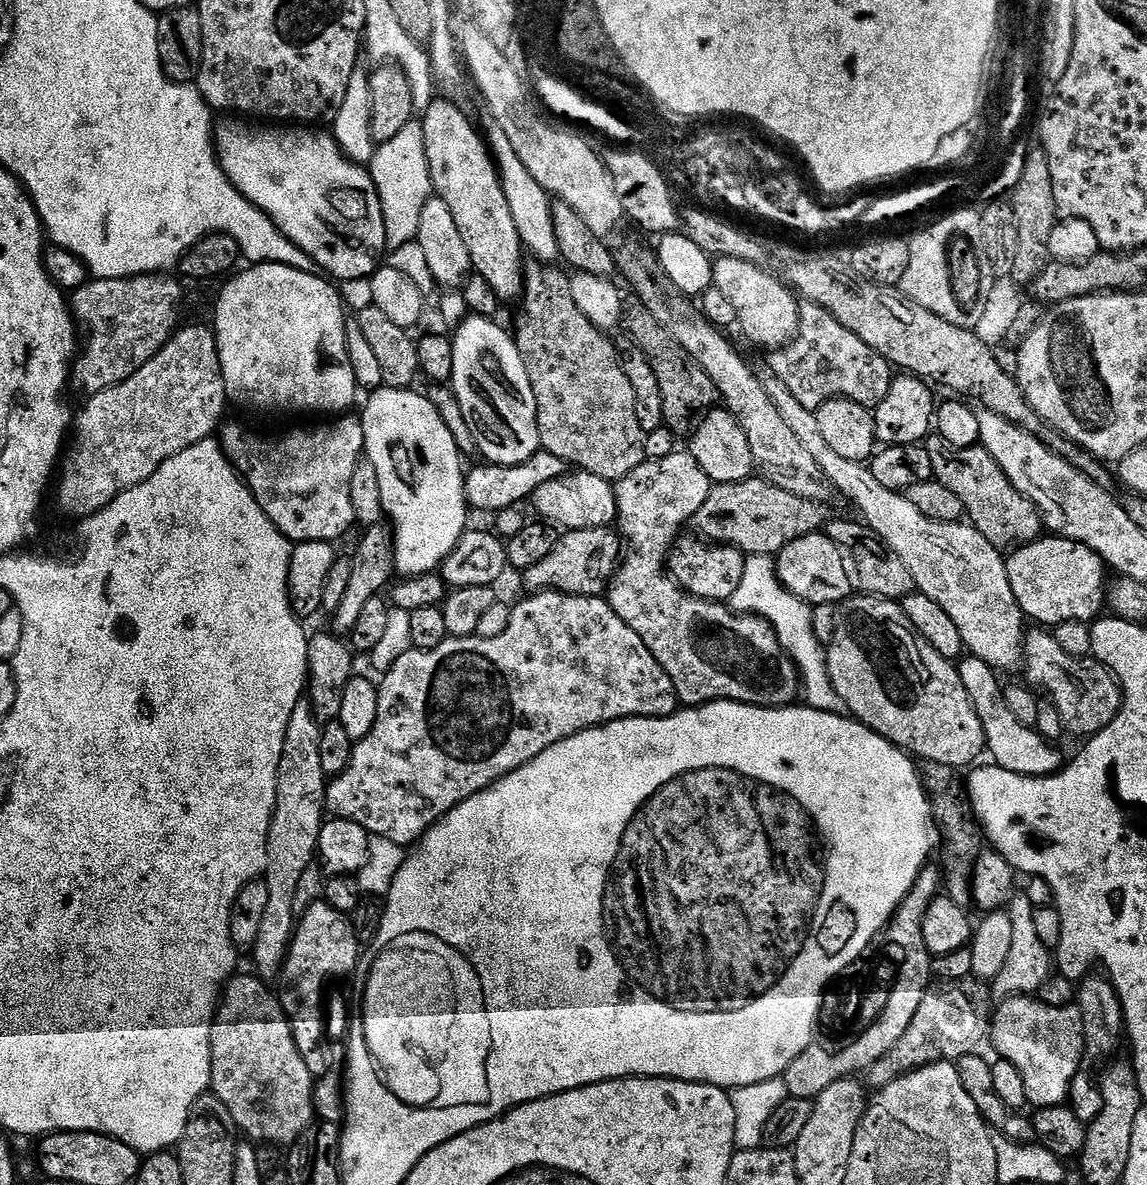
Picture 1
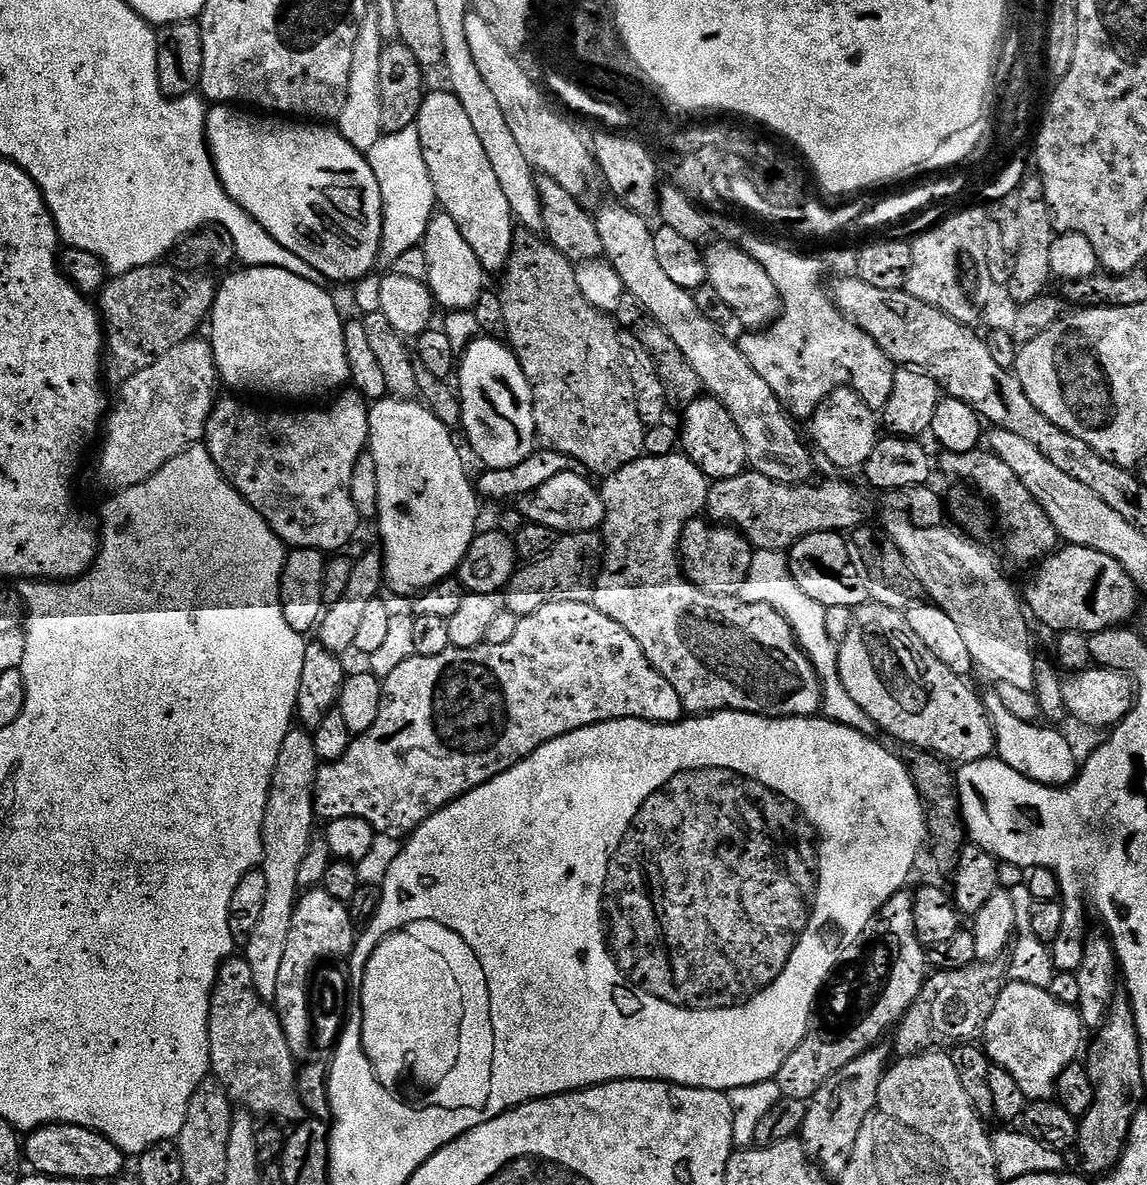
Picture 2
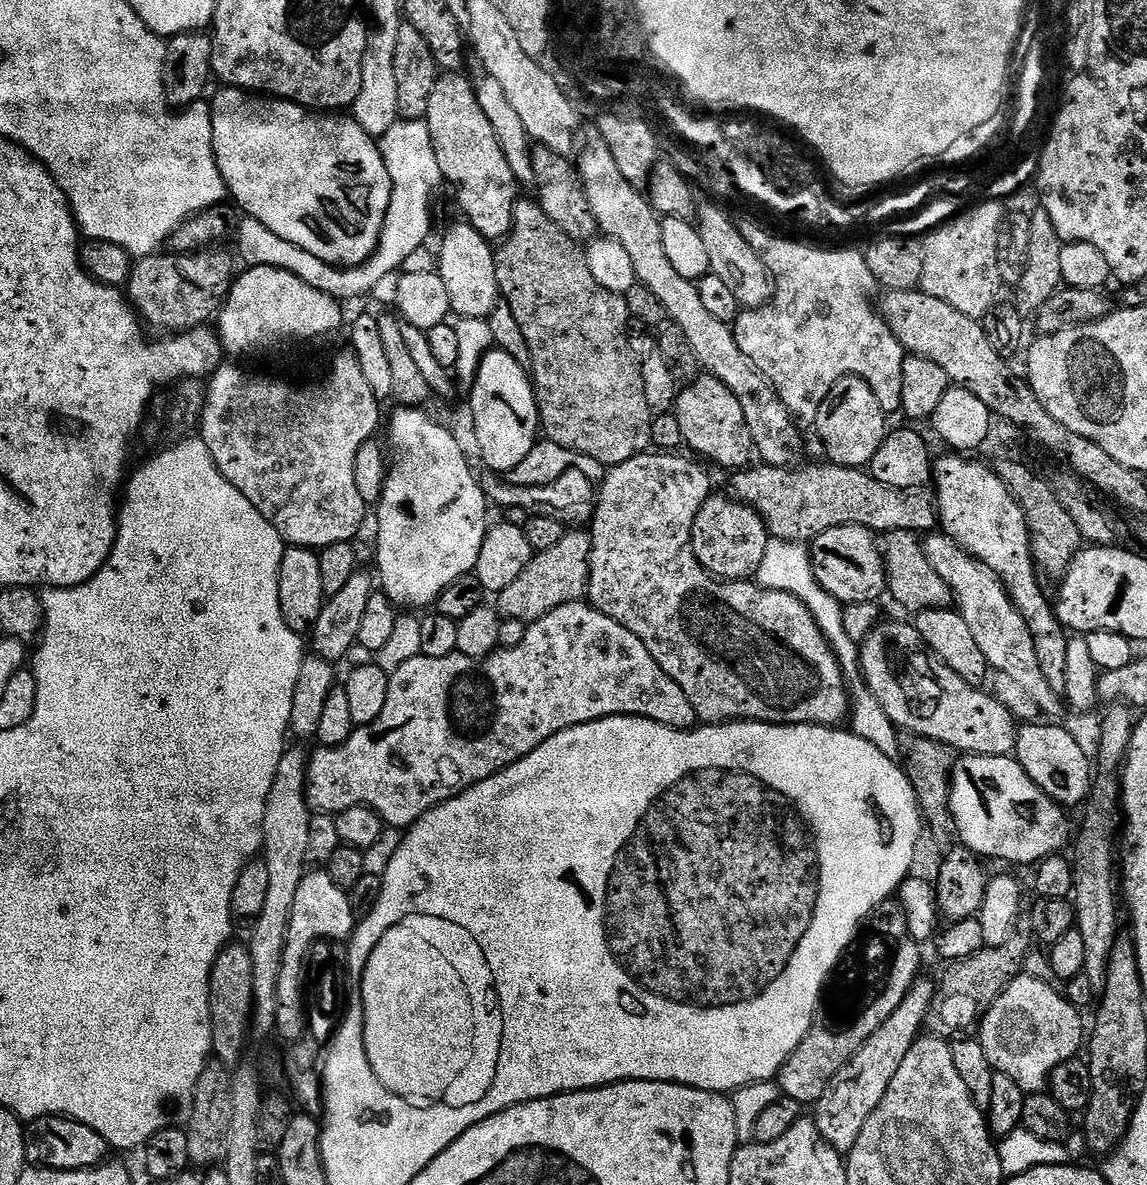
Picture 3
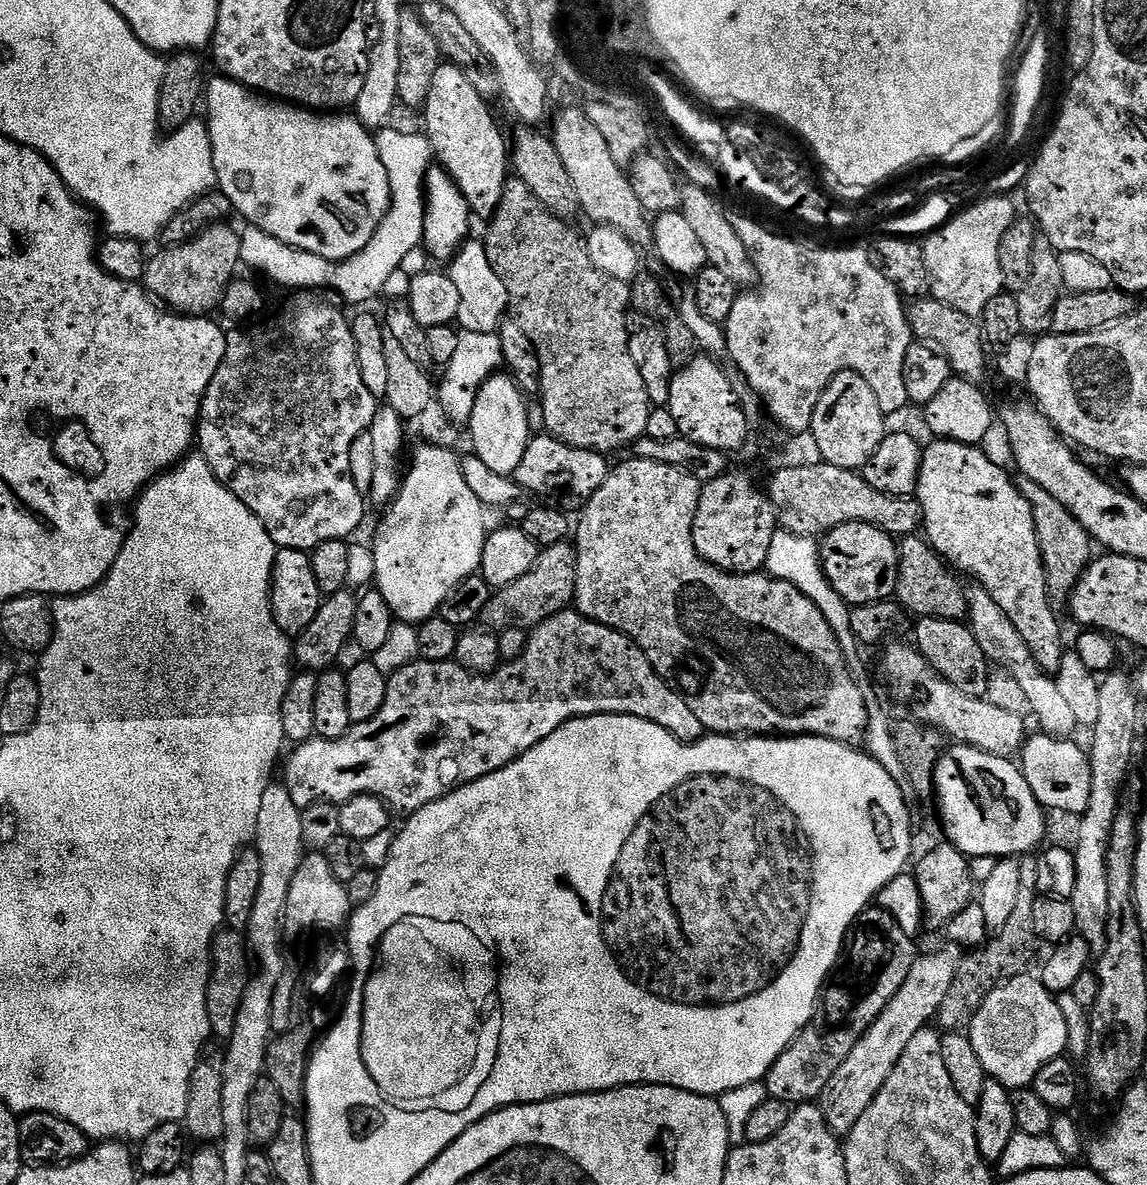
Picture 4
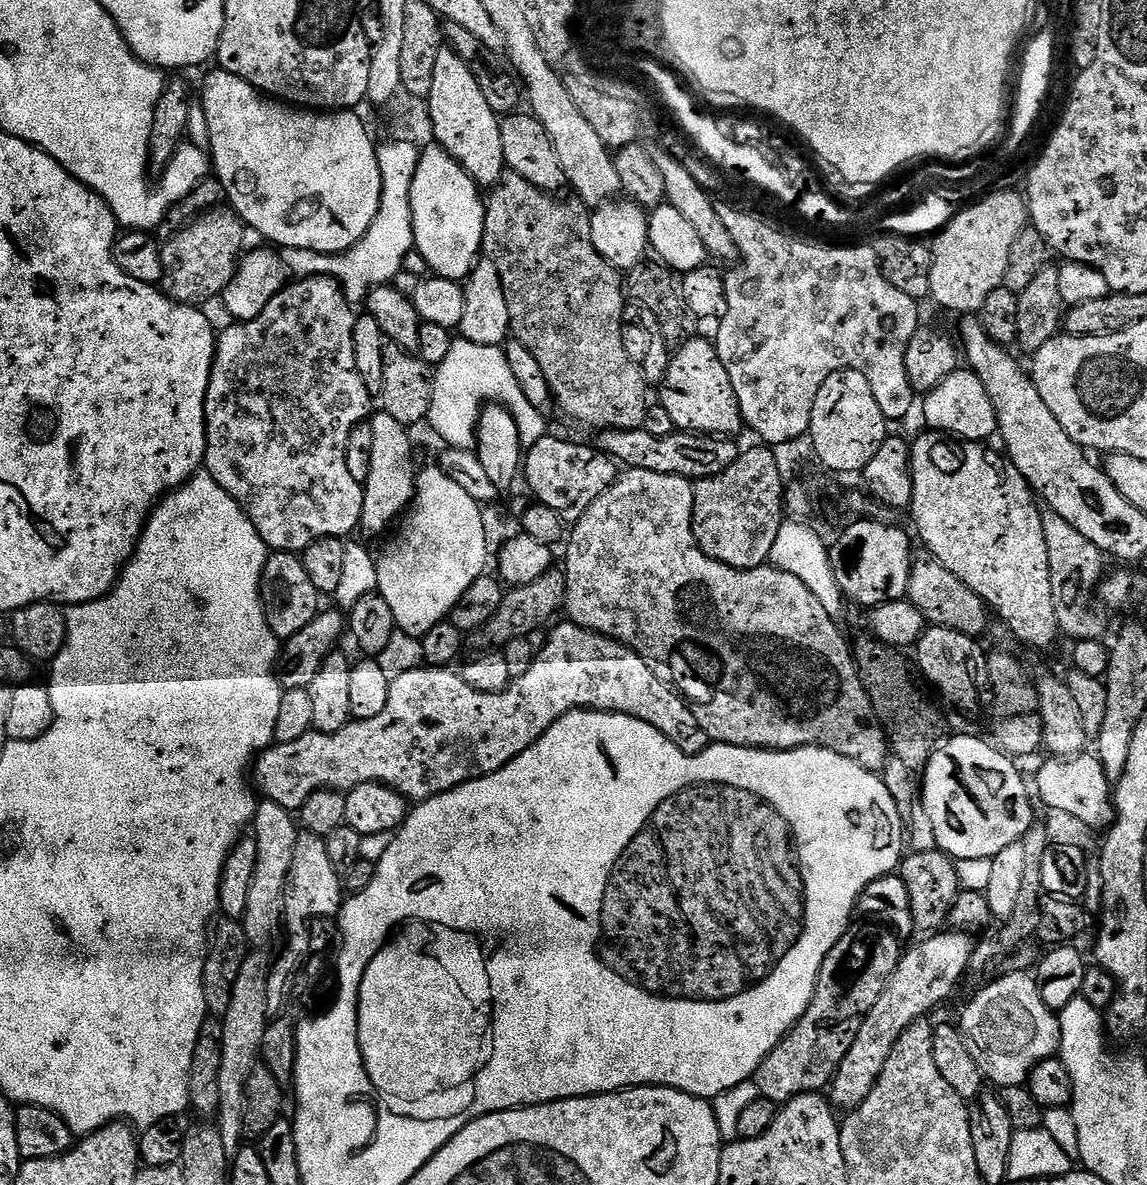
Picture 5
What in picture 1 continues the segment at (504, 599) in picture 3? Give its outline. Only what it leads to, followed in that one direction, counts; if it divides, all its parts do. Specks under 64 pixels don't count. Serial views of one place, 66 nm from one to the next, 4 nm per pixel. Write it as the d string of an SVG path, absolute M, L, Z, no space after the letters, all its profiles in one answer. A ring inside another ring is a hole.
M615 527L577 532L565 531L557 539L554 550L550 550L549 556L542 558L542 562L530 566L522 573L522 580L529 588L527 591L532 594L565 592L571 596L603 597L621 563L622 537Z

